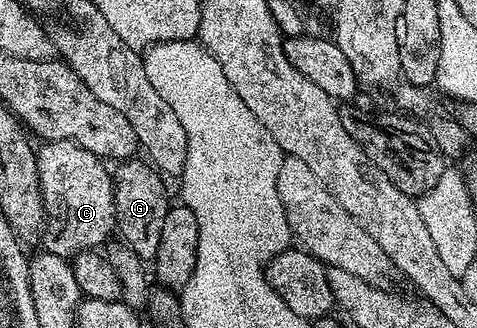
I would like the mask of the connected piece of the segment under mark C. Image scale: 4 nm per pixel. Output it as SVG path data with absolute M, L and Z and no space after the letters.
M53 139L42 146L35 157L43 208L47 210L42 250L70 260L82 251L102 248L116 230L115 181L108 164L73 141Z

